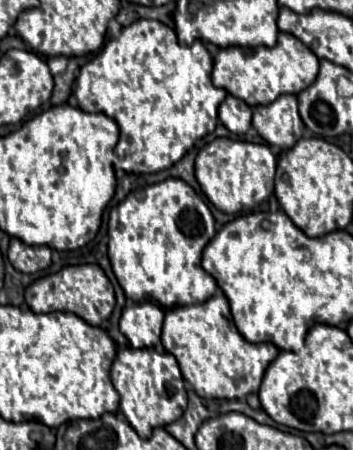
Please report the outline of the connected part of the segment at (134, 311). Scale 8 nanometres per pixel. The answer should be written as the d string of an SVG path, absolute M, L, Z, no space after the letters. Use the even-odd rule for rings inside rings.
M152 302L128 304L120 318L120 332L128 338L132 348L152 348L162 350L160 328L164 312Z

